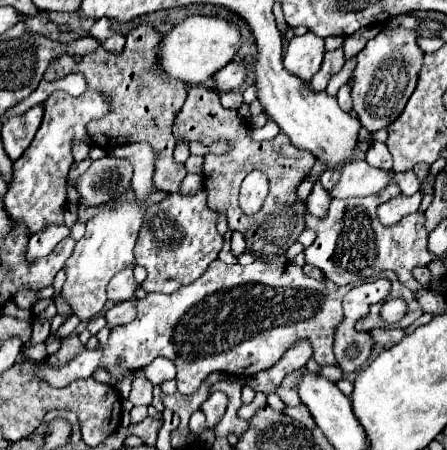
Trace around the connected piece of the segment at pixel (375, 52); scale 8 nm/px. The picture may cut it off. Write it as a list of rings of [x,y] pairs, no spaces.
[[[394,28],[380,32],[376,38],[368,40],[366,48],[358,54],[358,64],[354,68],[354,86],[352,100],[354,112],[358,114],[360,124],[368,132],[378,132],[390,126],[400,112],[404,110],[422,68],[424,50],[416,42],[416,32],[406,28]]]

